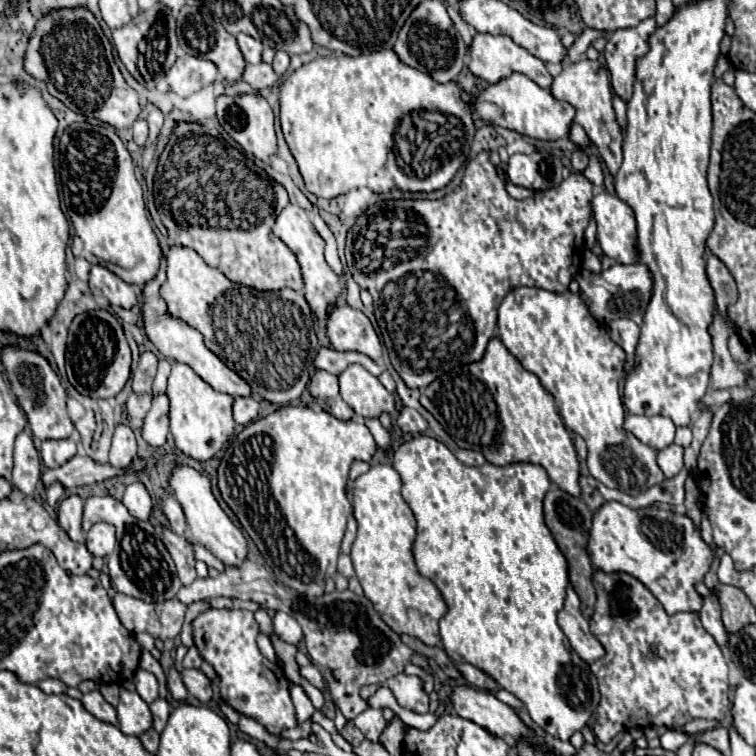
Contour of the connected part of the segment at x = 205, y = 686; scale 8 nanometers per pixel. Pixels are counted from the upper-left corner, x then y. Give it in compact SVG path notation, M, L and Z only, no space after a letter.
M182 670L182 680L184 680L186 690L200 702L208 702L212 698L210 680L206 678L202 670Z

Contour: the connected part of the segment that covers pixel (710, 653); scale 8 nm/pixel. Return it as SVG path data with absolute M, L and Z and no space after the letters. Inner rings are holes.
M596 570L596 612L590 618L590 630L606 648L606 656L592 664L592 672L598 676L600 686L600 706L598 720L594 726L596 738L606 744L618 732L630 728L648 728L648 726L682 726L694 718L724 720L728 716L728 664L722 656L722 650L714 638L702 628L696 612L680 612L668 616L652 592L634 576L624 572L606 574ZM606 620L612 620L608 626Z

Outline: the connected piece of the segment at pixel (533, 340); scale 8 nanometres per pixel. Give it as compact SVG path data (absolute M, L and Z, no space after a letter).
M514 288L502 300L498 308L498 334L508 352L526 368L536 374L542 388L554 396L562 422L572 432L580 434L588 444L588 470L590 474L608 488L618 488L630 496L638 496L648 488L664 480L662 470L656 464L656 450L642 444L634 434L624 430L624 406L618 392L618 382L624 378L626 354L608 338L604 324L592 318L588 306L578 294L548 292L536 288Z

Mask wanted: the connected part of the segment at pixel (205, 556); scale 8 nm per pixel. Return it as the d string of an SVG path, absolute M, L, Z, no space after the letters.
M197 544L193 545L195 560L205 562L208 567L213 567L220 573L222 573L225 570L224 564L221 561L219 561L209 550L207 550L203 546L197 546Z

